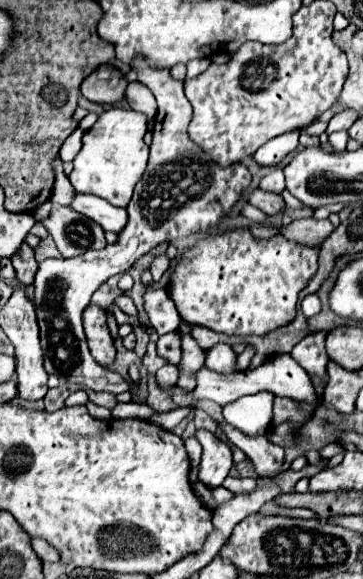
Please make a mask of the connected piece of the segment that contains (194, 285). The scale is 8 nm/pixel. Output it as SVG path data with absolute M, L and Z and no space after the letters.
M232 229L222 235L198 239L194 247L186 249L170 273L168 297L174 301L178 315L188 325L208 327L224 335L266 335L276 327L288 325L296 317L296 301L300 291L316 275L320 245L310 247L290 241L282 235L270 239L254 239L248 229Z

